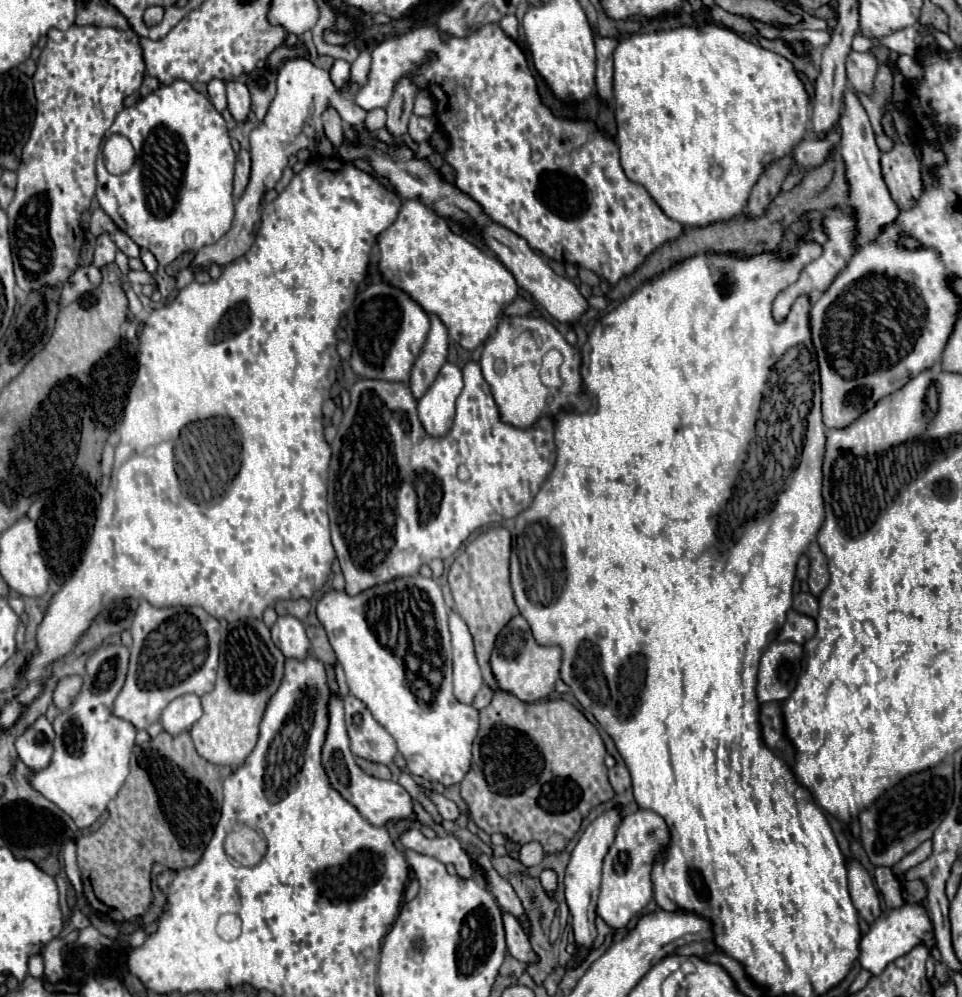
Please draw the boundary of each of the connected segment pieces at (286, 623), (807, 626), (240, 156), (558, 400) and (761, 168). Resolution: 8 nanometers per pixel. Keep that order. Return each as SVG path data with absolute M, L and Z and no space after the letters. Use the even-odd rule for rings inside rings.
M279 616L279 620L271 628L273 642L283 652L285 658L305 660L309 654L309 638L305 634L303 624L293 616Z
M789 610L787 620L779 632L779 640L781 642L791 640L797 644L805 644L813 636L815 636L815 620L805 616L805 614L799 614L795 610Z
M240 150L236 154L235 163L235 190L233 190L233 196L239 198L243 194L243 190L247 188L249 184L251 172L251 156L248 150Z
M507 316L499 322L499 328L495 332L493 338L489 338L485 342L483 348L483 356L481 356L481 368L483 368L483 376L487 380L487 384L491 386L491 394L499 406L501 418L507 424L513 424L517 428L529 428L539 416L543 414L555 414L557 410L565 408L569 404L569 408L573 408L575 412L585 412L587 410L587 396L581 392L581 376L579 376L579 366L581 366L581 356L579 352L569 346L565 342L565 338L557 332L557 328L553 324L549 324L545 318L535 318L535 316ZM547 350L559 350L563 354L563 366L561 366L561 376L563 376L563 386L559 390L555 388L547 388L545 384L541 384L539 380L539 368L541 368L541 358Z
M705 24L701 28L691 28L691 26L681 26L675 30L661 30L661 32L651 32L651 34L635 34L615 48L613 54L614 74L613 74L613 92L614 92L614 112L617 120L617 144L621 150L621 166L629 180L641 184L651 198L657 202L657 206L671 218L681 222L683 226L709 226L715 222L727 222L733 220L735 216L743 214L751 188L757 184L761 174L777 160L789 156L793 148L803 140L807 132L807 122L811 114L811 100L809 94L797 76L793 64L771 52L761 48L759 44L753 44L739 34L735 34L729 28L717 26L717 24Z

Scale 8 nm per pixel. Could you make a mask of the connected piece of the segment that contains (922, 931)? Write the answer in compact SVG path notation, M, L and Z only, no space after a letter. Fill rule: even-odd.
M905 904L901 908L895 910L885 910L879 920L875 920L869 926L869 932L861 938L861 954L859 954L859 962L865 970L869 970L873 976L879 976L887 964L891 964L893 960L897 960L899 956L911 952L915 946L927 946L931 956L935 960L939 960L939 950L935 944L935 932L933 932L933 924L931 918L925 910L923 904Z

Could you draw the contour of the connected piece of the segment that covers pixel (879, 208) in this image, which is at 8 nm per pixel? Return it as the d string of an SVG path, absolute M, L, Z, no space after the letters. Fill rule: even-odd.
M845 90L843 96L843 112L839 118L839 128L841 128L841 146L839 152L845 160L845 172L847 172L847 180L849 180L849 204L855 208L857 212L857 226L859 226L859 234L857 234L857 244L865 244L869 240L873 240L873 236L877 236L877 232L881 232L881 228L885 224L891 224L897 218L897 204L891 200L889 190L881 178L881 168L879 168L879 156L881 150L875 142L875 132L871 128L871 122L867 118L867 112L863 108L863 104L859 102L857 94L853 90Z

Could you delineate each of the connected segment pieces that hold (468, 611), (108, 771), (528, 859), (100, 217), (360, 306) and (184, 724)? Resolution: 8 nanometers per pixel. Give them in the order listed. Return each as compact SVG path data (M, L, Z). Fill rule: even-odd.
M489 528L483 534L479 534L463 554L459 554L447 574L449 588L455 600L455 608L465 620L469 632L473 634L475 642L475 654L477 662L483 672L483 680L495 688L493 674L489 672L489 654L493 650L495 638L501 632L501 628L519 612L509 584L509 552L511 552L511 534L507 528Z
M109 644L99 650L95 650L87 662L87 674L85 674L85 684L81 694L75 698L73 706L65 712L61 712L53 728L57 732L55 736L55 754L49 764L49 768L31 774L31 784L35 790L39 790L47 800L51 800L57 808L61 808L65 814L73 818L78 829L89 828L105 810L109 800L113 800L127 780L129 774L129 756L135 746L135 728L133 724L115 718L111 714L111 704L117 698L119 690L123 688L125 676L127 676L127 666L129 666L129 650L123 644Z
M529 842L529 844L523 844L521 850L519 850L519 862L525 866L525 868L533 868L537 866L541 860L543 860L543 848L539 842Z
M97 210L95 214L93 214L93 222L89 224L89 230L95 234L95 236L99 236L99 234L111 234L111 232L115 232L115 224L105 216L105 212L101 212L101 210Z
M373 282L357 294L347 312L347 342L353 346L351 368L363 378L391 382L409 382L409 372L425 336L429 332L429 314L401 288L389 282Z
M185 694L175 698L161 716L161 724L169 734L181 734L191 730L191 726L203 716L201 698L195 694Z

